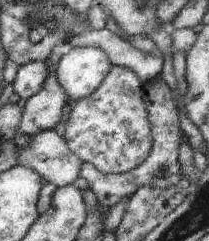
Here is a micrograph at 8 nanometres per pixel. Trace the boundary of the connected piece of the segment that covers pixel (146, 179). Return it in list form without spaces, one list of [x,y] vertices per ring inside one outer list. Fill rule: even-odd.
[[[160,78],[142,82],[142,101],[146,107],[148,123],[152,135],[150,151],[140,165],[127,172],[116,174],[103,174],[101,170],[94,169],[93,165],[81,162],[79,176],[88,183],[88,190],[95,195],[100,209],[108,209],[123,197],[130,197],[136,189],[152,187],[163,191],[173,188],[181,178],[178,170],[177,149],[180,144],[182,131],[179,127],[177,108],[172,97],[172,92]]]

